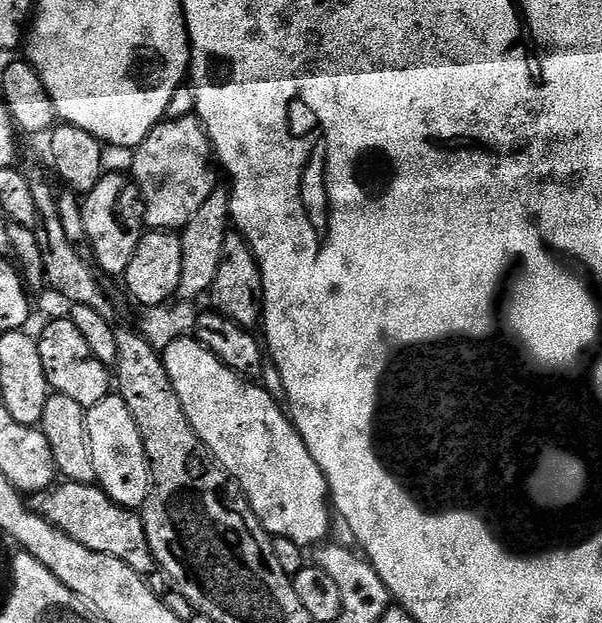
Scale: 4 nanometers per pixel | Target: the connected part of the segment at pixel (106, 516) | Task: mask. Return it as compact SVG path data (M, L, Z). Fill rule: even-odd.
M60 483L42 494L32 495L29 507L45 523L64 532L73 542L81 542L85 550L109 554L125 562L125 566L129 566L141 577L151 578L151 575L156 575L157 565L149 550L142 515L130 508L119 507L94 483Z

